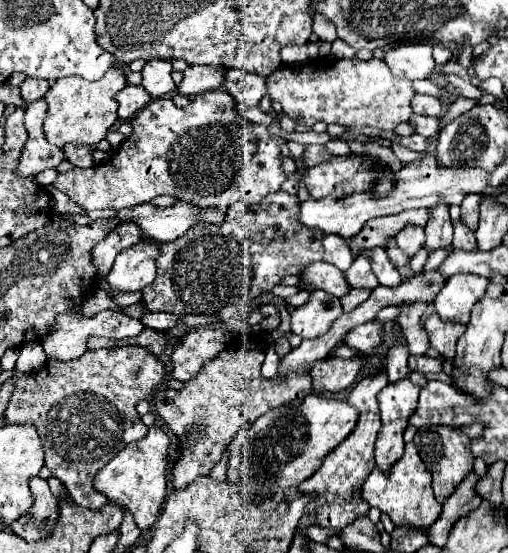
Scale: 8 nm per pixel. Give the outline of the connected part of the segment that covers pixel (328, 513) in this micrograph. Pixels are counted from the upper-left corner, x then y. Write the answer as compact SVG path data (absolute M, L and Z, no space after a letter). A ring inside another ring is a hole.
M380 372L380 374L374 374L374 376L362 378L362 382L358 386L354 386L354 390L350 392L350 398L348 398L348 402L358 412L358 424L356 424L354 432L338 448L334 448L334 452L330 452L326 456L322 468L310 480L304 480L298 486L298 494L302 494L302 496L312 494L314 496L306 504L306 512L304 514L314 514L316 526L322 526L322 528L338 528L340 530L346 524L350 524L356 516L368 512L368 504L360 498L358 492L364 484L366 476L376 466L374 464L374 442L376 442L376 434L380 430L378 392L386 384L388 384L386 372Z

